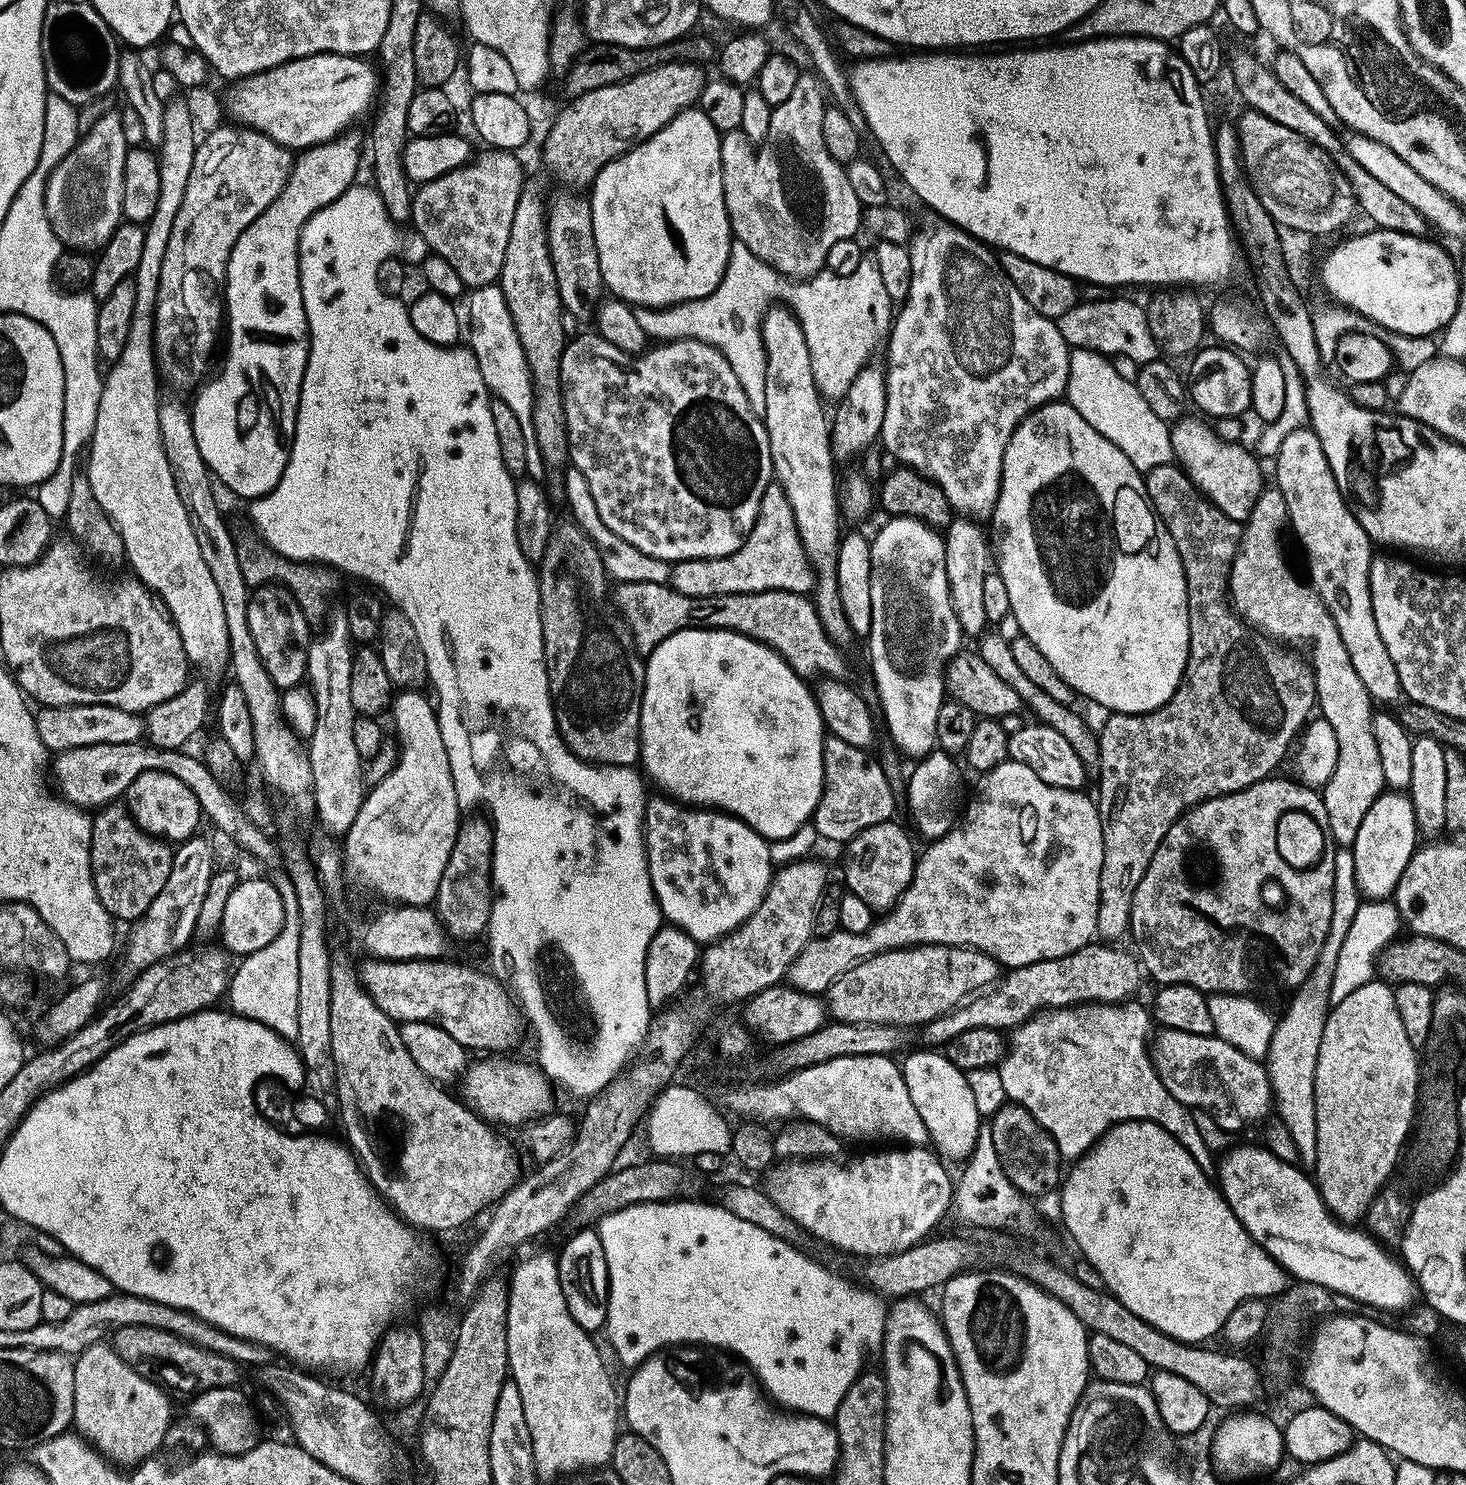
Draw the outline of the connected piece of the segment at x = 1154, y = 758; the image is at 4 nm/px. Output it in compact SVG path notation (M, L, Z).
M1163 464L1154 466L1144 476L1144 485L1148 491L1148 500L1156 512L1156 517L1163 522L1170 538L1174 538L1174 546L1178 550L1178 558L1182 562L1182 570L1186 578L1186 590L1188 591L1188 621L1190 622L1190 642L1188 643L1188 661L1184 667L1184 677L1180 679L1178 690L1172 697L1162 705L1155 708L1153 712L1142 712L1139 716L1124 716L1123 718L1108 718L1101 728L1098 728L1098 739L1100 742L1100 796L1098 795L1098 807L1100 809L1100 821L1102 822L1102 838L1104 839L1104 853L1102 854L1102 874L1098 878L1098 922L1096 923L1096 936L1104 942L1120 942L1123 936L1129 935L1132 927L1132 903L1134 902L1134 890L1138 890L1138 882L1142 882L1142 874L1146 874L1146 866L1154 858L1162 838L1174 826L1174 822L1183 812L1193 808L1195 804L1201 804L1209 800L1211 796L1225 796L1228 792L1237 792L1246 786L1250 786L1259 780L1269 779L1272 772L1284 760L1284 755L1293 747L1294 741L1303 733L1314 709L1317 707L1316 679L1312 673L1309 661L1300 656L1295 656L1295 651L1285 650L1279 643L1268 638L1256 638L1252 641L1250 629L1235 612L1232 611L1230 597L1228 595L1228 575L1232 569L1232 563L1236 552L1240 549L1240 538L1242 535L1241 521L1234 518L1226 518L1218 506L1214 506L1211 500L1207 499L1203 492L1199 492L1190 482L1179 464Z

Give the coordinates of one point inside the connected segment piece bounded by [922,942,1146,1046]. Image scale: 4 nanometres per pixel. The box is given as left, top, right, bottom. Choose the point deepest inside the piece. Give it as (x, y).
(1097, 973)

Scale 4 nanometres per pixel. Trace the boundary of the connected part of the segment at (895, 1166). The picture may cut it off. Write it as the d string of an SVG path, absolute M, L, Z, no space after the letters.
M931 1147L885 1148L885 1152L864 1152L845 1164L832 1160L836 1158L777 1163L766 1172L768 1197L805 1233L813 1232L844 1252L863 1258L904 1252L921 1243L931 1233L928 1231L949 1215L954 1180Z

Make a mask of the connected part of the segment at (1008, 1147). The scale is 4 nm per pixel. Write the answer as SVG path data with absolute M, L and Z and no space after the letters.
M1006 1102L990 1118L989 1126L1000 1166L1015 1188L1028 1198L1039 1198L1057 1189L1062 1178L1060 1151L1057 1143L1028 1110L1021 1104Z

